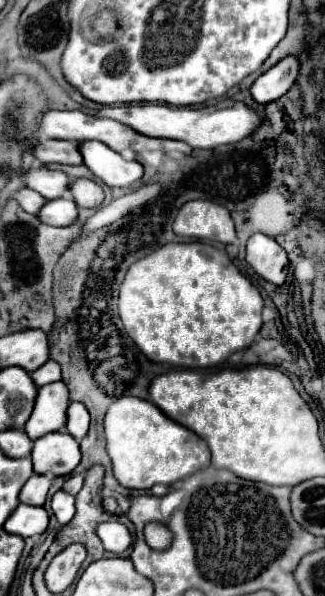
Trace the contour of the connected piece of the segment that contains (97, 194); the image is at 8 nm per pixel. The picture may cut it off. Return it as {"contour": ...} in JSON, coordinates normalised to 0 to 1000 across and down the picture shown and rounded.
{"contour":[[[225,300],[212,324],[243,347],[305,347],[317,337],[317,317],[280,300]]]}

